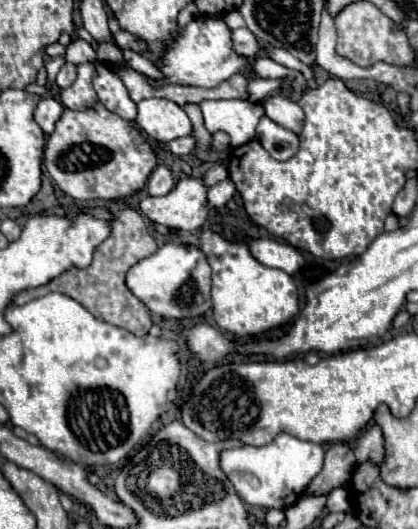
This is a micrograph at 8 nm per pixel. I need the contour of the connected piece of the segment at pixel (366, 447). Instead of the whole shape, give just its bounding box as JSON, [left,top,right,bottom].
[354,426,384,464]

